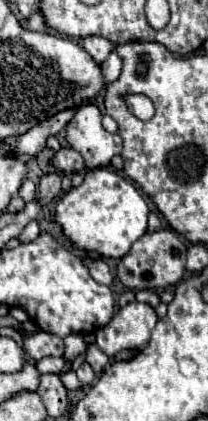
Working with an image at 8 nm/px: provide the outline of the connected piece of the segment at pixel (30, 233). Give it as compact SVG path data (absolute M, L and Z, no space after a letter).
M32 220L32 222L22 230L22 234L18 236L18 240L20 240L20 242L32 242L38 234L40 234L40 226L38 226L36 220Z

